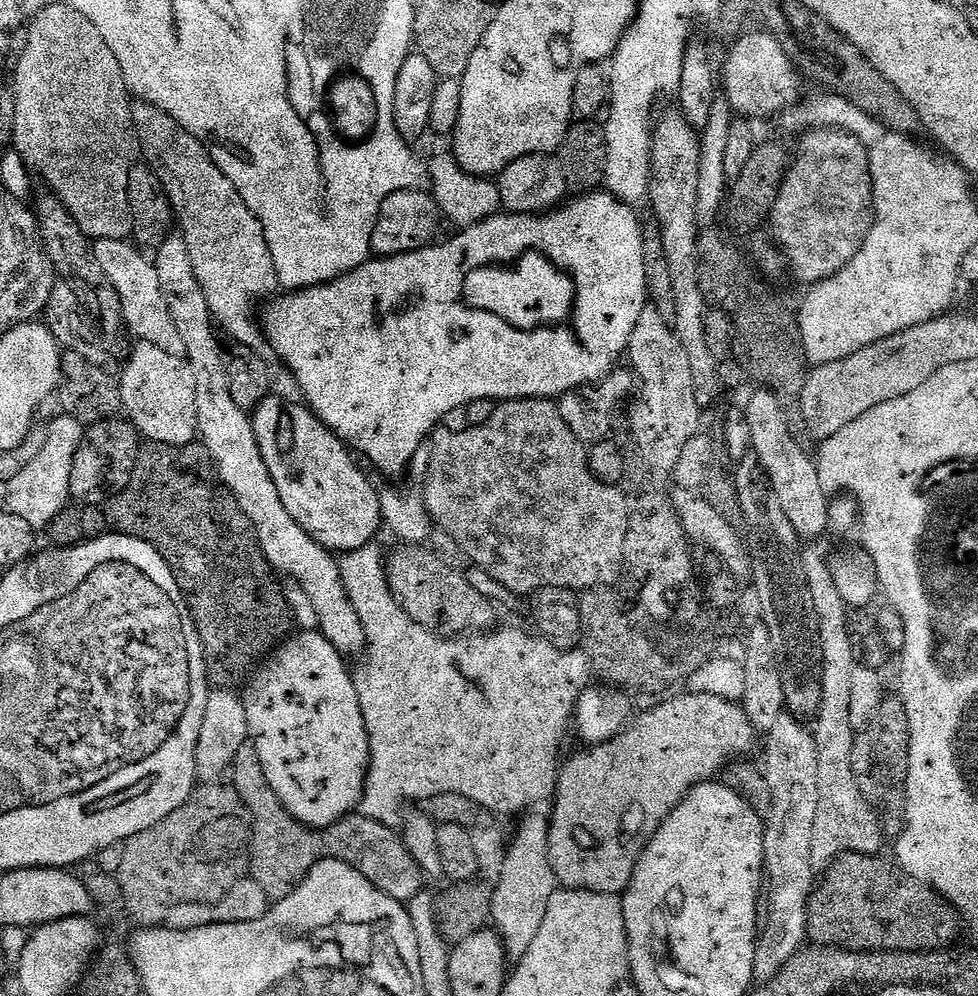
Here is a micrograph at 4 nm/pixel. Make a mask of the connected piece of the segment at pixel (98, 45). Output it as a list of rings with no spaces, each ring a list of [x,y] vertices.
[[[71,3],[48,4],[36,17],[27,25],[28,41],[26,42],[26,54],[22,54],[22,62],[18,62],[16,71],[16,113],[14,114],[14,138],[12,139],[14,148],[21,155],[25,164],[35,175],[40,175],[45,180],[47,187],[53,196],[74,214],[74,222],[82,226],[82,230],[93,241],[97,240],[128,240],[133,235],[132,211],[128,205],[128,187],[130,186],[130,170],[138,162],[141,155],[140,141],[136,139],[136,127],[132,121],[133,97],[128,91],[128,83],[122,74],[122,66],[118,66],[118,58],[114,58],[114,53],[110,46],[106,46],[106,38],[98,31],[98,26],[90,22],[90,18],[78,14]]]

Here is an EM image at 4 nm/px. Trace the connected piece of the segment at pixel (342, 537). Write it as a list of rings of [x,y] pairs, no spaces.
[[[270,394],[256,408],[251,417],[255,438],[262,450],[263,461],[278,486],[279,497],[290,516],[325,549],[336,554],[352,552],[370,544],[383,525],[379,491],[376,492],[367,476],[354,462],[355,457],[343,441],[340,441],[316,413],[303,403],[283,400]]]

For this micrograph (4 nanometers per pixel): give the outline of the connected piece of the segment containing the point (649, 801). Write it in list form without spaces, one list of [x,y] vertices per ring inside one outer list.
[[[685,691],[683,695],[666,701],[657,708],[648,711],[641,711],[629,723],[624,731],[619,732],[612,740],[607,740],[605,744],[594,744],[585,747],[585,752],[580,752],[577,756],[572,756],[563,761],[562,767],[556,778],[556,795],[554,803],[551,805],[550,823],[548,826],[548,845],[550,846],[550,866],[556,875],[557,885],[565,888],[577,888],[587,892],[605,892],[611,896],[623,894],[628,891],[628,884],[632,881],[632,875],[636,869],[636,864],[640,861],[640,856],[644,852],[644,847],[654,838],[654,834],[662,825],[667,816],[673,812],[679,804],[684,801],[685,796],[698,784],[711,781],[719,777],[729,764],[737,758],[747,757],[748,751],[752,748],[752,743],[758,739],[758,733],[752,727],[750,718],[745,714],[743,707],[737,701],[727,700],[724,697],[715,696],[713,693],[694,693]]]

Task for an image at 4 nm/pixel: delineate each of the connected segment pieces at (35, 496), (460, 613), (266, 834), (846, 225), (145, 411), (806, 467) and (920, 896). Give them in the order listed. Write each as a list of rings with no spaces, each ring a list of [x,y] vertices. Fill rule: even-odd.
[[[63,414],[51,419],[46,434],[46,446],[34,457],[34,462],[26,466],[8,485],[7,511],[18,518],[26,518],[30,526],[37,530],[47,529],[61,510],[69,507],[72,491],[70,490],[70,472],[74,470],[75,455],[78,446],[82,446],[85,425],[73,416]]]
[[[401,543],[386,560],[388,585],[400,608],[414,622],[437,634],[480,634],[491,629],[497,605],[470,586],[463,571],[455,572],[424,544]]]
[[[249,742],[238,750],[236,760],[230,769],[231,783],[234,785],[236,793],[242,798],[242,802],[248,807],[248,812],[252,815],[252,863],[250,865],[251,879],[266,890],[269,901],[284,900],[294,891],[298,885],[312,871],[318,862],[323,860],[341,860],[346,862],[351,868],[357,868],[382,894],[401,902],[407,902],[414,898],[425,887],[426,877],[421,872],[418,862],[410,854],[410,850],[404,844],[404,837],[396,828],[388,828],[382,822],[363,814],[349,814],[336,824],[331,824],[328,828],[310,828],[300,820],[295,820],[282,806],[278,794],[268,785],[268,780],[264,777],[262,762],[258,758],[258,750],[255,744]]]
[[[814,128],[803,133],[800,153],[795,153],[788,177],[782,182],[782,190],[772,207],[770,229],[776,235],[787,267],[804,283],[804,286],[821,284],[826,278],[838,274],[862,250],[872,229],[872,171],[868,154],[869,145],[863,144],[854,134],[840,128]]]
[[[143,342],[135,346],[136,353],[129,358],[124,373],[118,376],[120,398],[131,423],[136,425],[145,441],[191,445],[197,439],[198,428],[193,423],[196,411],[194,373],[187,359],[168,356],[166,350],[158,350]]]
[[[759,390],[746,403],[746,415],[750,422],[752,449],[760,464],[767,470],[768,480],[774,486],[775,494],[781,499],[782,510],[799,535],[808,540],[827,533],[828,505],[827,491],[818,478],[815,461],[808,456],[794,438],[784,413],[781,397],[767,390]]]
[[[847,852],[842,854],[838,859],[833,860],[827,865],[824,881],[819,881],[818,889],[815,891],[808,910],[808,934],[807,939],[813,945],[823,946],[826,948],[848,948],[852,952],[877,952],[878,950],[910,950],[911,952],[929,952],[946,948],[957,943],[956,935],[962,932],[962,917],[957,912],[955,906],[944,896],[939,896],[928,884],[924,884],[918,878],[906,874],[904,869],[897,866],[891,859],[883,860],[883,855],[867,856],[857,852]]]

